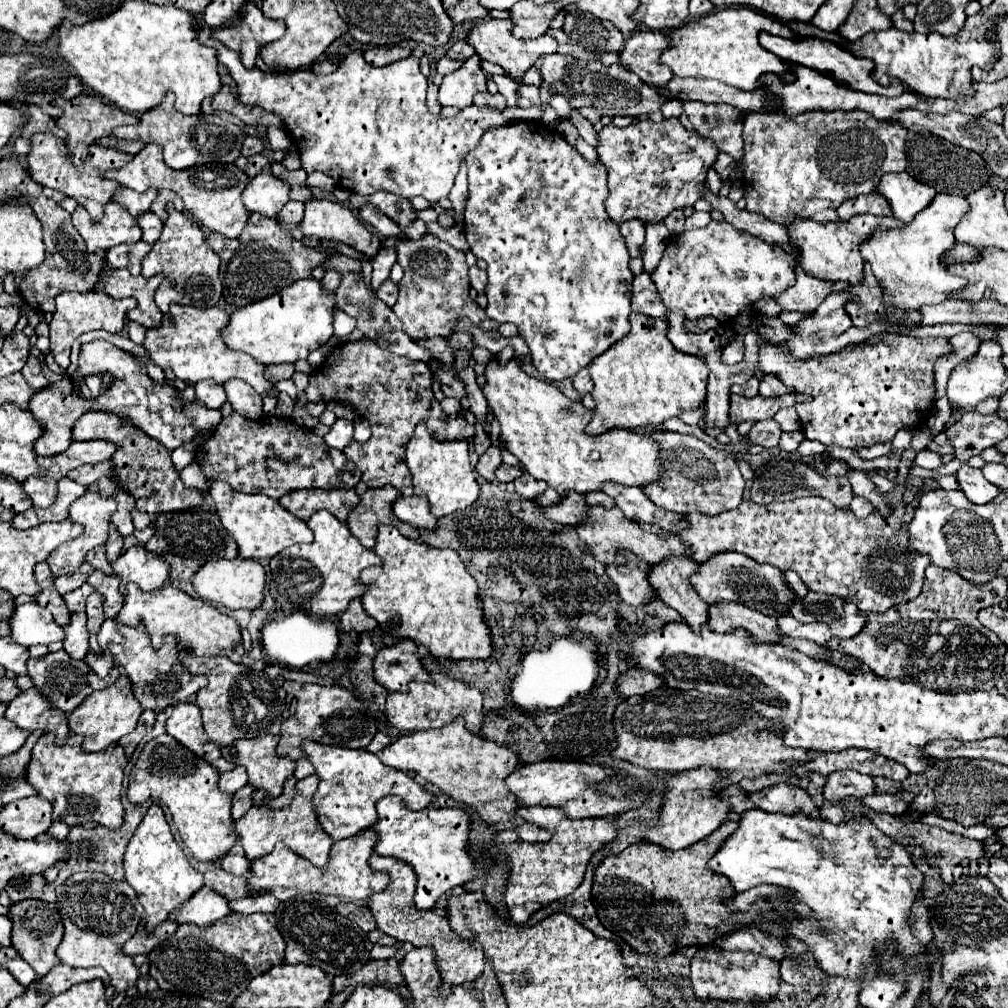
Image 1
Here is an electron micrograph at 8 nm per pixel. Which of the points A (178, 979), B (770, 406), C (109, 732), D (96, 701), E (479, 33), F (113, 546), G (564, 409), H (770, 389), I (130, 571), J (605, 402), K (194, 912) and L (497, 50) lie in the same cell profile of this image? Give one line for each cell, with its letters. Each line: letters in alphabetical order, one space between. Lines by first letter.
A
B
C D
E L
F
G
H
I
J
K

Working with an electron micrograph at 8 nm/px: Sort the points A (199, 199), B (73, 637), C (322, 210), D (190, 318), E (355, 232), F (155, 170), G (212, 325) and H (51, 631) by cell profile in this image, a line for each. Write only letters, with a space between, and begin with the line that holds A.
A F
B
C E
D G
H

